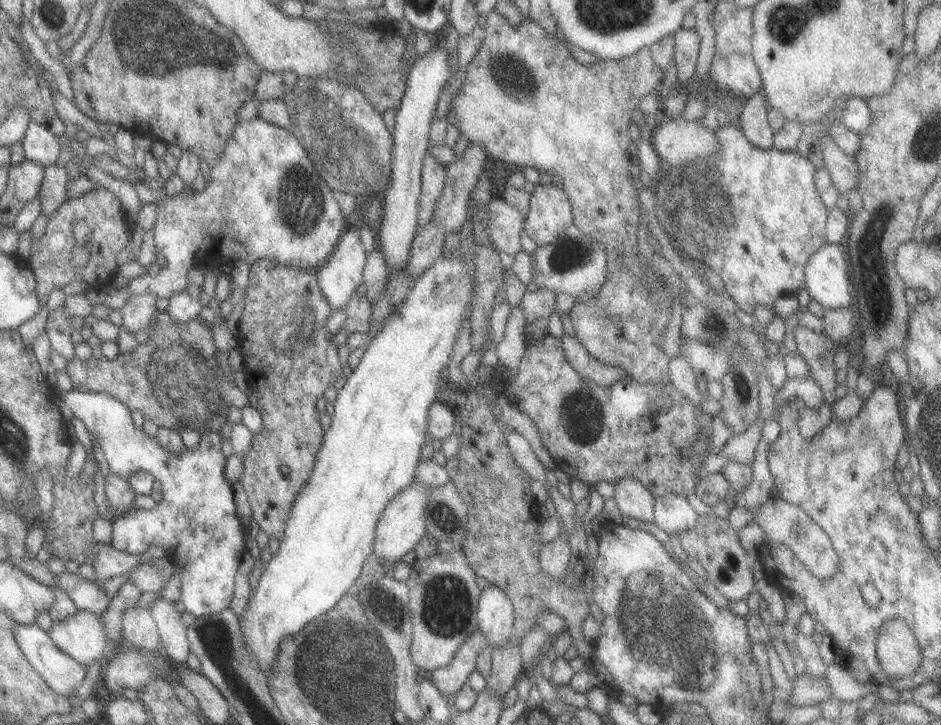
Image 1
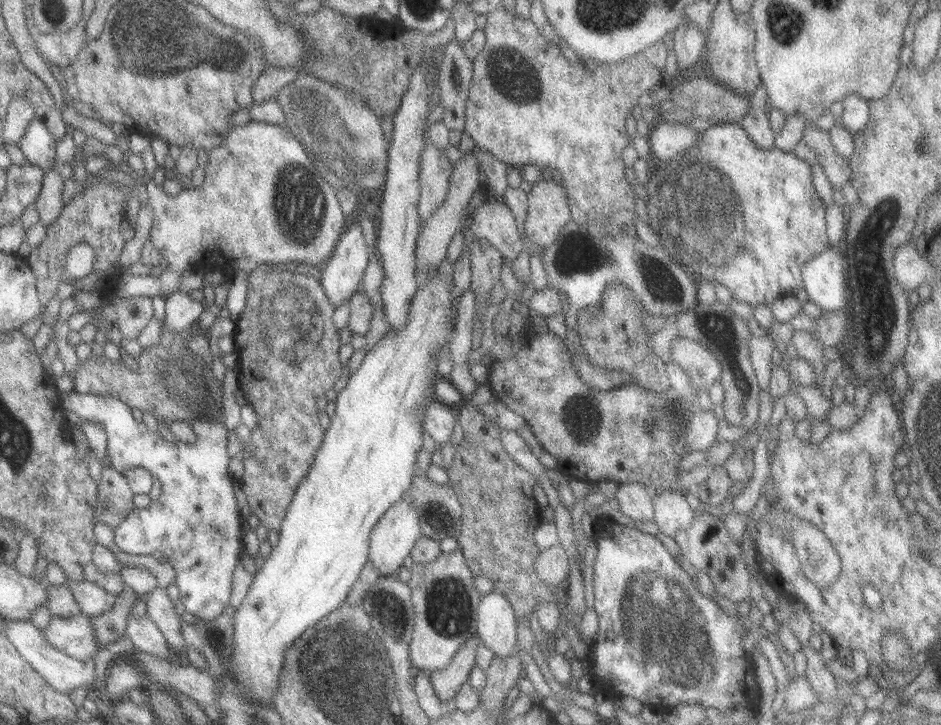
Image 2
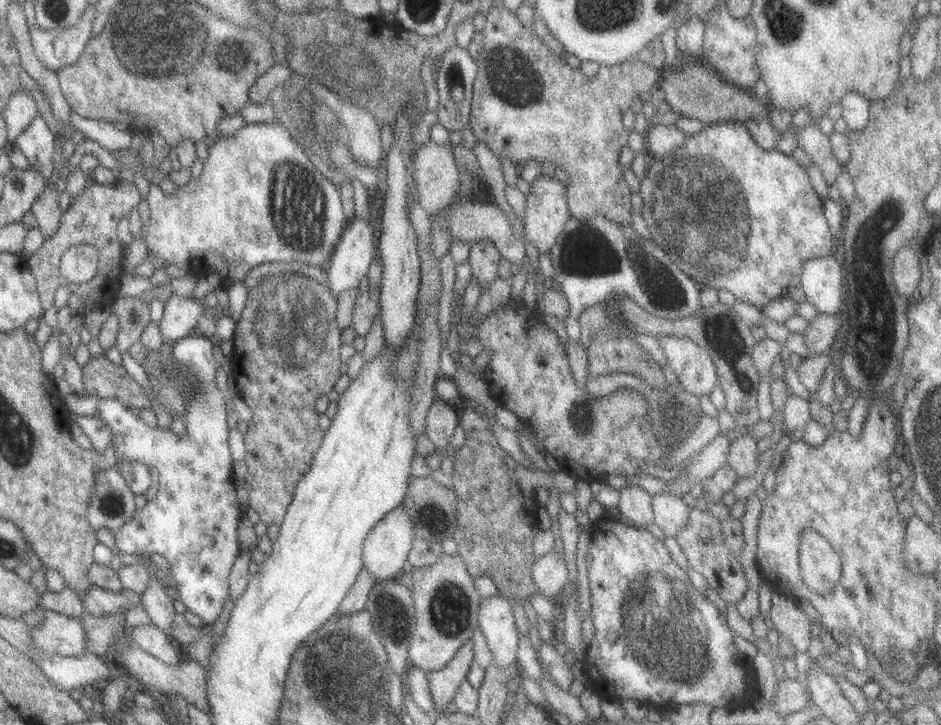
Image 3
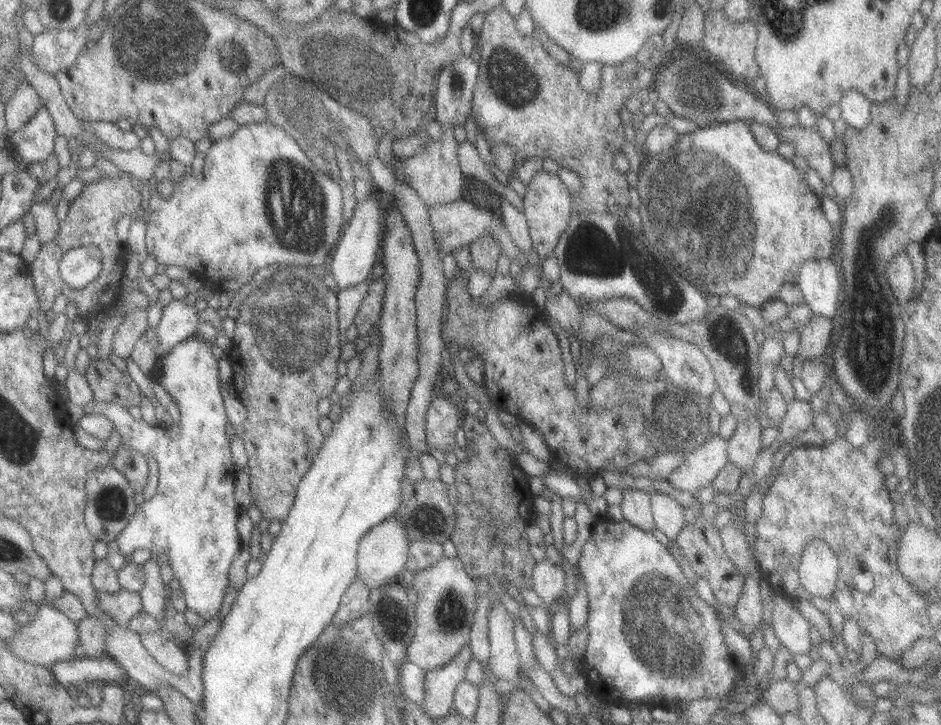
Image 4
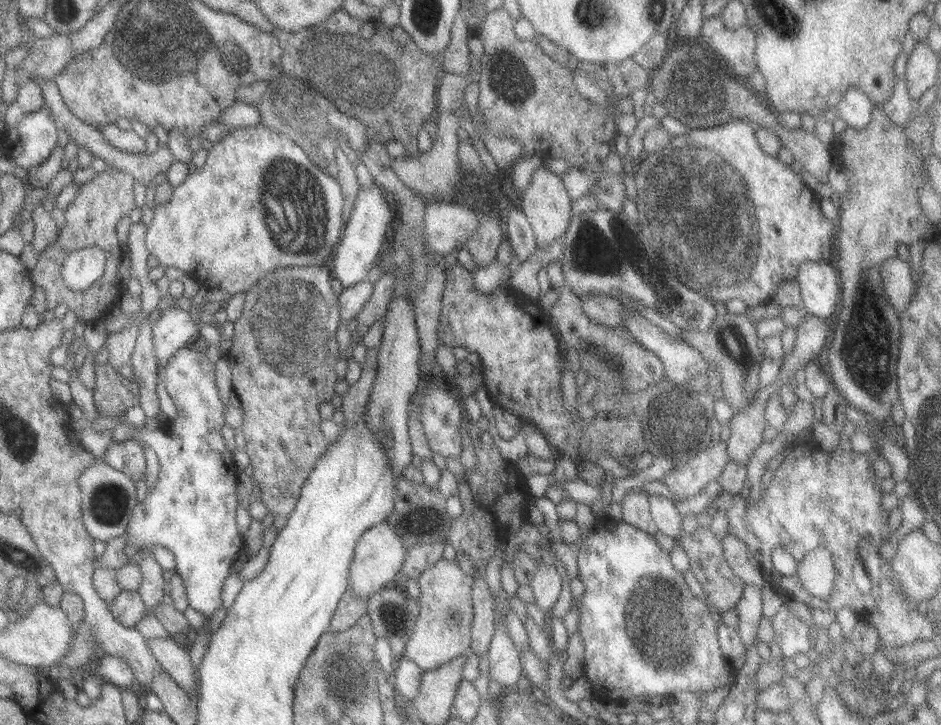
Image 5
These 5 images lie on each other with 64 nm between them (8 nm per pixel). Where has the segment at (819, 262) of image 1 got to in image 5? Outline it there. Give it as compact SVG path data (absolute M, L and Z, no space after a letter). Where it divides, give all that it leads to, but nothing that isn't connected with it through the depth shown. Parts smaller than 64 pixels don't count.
M805 261L799 264L794 280L798 284L800 301L807 315L829 318L833 314L839 294L834 267L826 261Z

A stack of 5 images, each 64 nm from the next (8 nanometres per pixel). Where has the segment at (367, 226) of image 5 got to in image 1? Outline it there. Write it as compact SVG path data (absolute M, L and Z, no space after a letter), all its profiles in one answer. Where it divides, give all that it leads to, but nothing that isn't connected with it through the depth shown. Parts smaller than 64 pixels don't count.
M356 227L340 236L327 261L313 270L319 292L321 292L323 300L327 300L330 309L344 308L349 297L355 294L355 289L362 284L362 268L366 256L367 252L359 241L358 228Z

